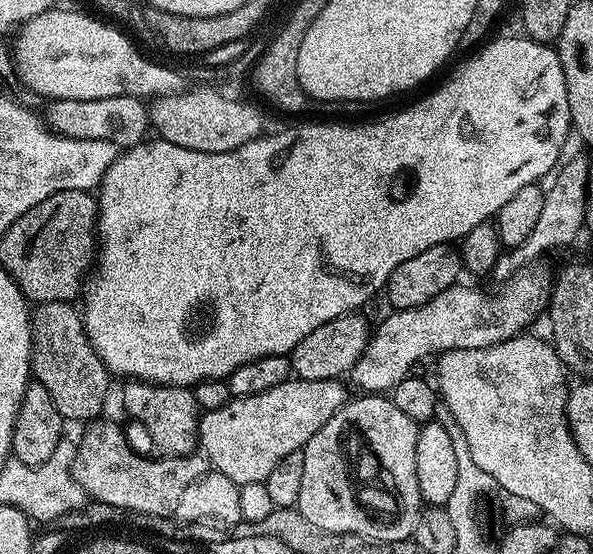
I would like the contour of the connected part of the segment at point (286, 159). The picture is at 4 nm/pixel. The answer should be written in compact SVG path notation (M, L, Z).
M507 35L504 39L493 40L494 38L492 38L490 41L484 42L474 52L476 55L472 59L465 60L460 65L459 72L452 79L445 80L432 95L427 95L420 103L415 103L412 107L397 112L396 115L387 115L384 119L377 120L376 123L303 123L300 127L285 128L280 135L264 133L258 139L250 139L245 145L225 153L205 153L204 151L185 149L181 145L173 145L169 141L160 138L156 138L155 143L144 141L135 147L126 148L115 158L113 165L109 165L105 177L97 188L97 202L99 205L97 262L94 264L93 274L86 280L85 294L81 299L81 304L83 303L83 307L81 306L83 328L87 334L87 340L93 345L97 357L101 357L101 361L107 366L107 370L116 376L127 375L125 377L128 380L142 380L144 383L191 389L194 388L196 383L206 379L226 380L227 376L233 373L233 369L237 369L249 361L257 361L261 357L269 357L270 355L290 356L291 350L297 345L297 341L301 341L308 333L313 333L313 329L317 329L317 325L325 325L337 317L363 309L359 307L365 306L378 291L380 294L386 288L393 269L397 269L397 265L401 265L401 261L409 261L409 257L417 257L417 253L425 253L425 249L433 249L433 245L461 241L469 232L477 229L477 225L491 223L498 216L501 205L505 205L505 201L512 199L520 189L525 189L525 185L539 183L547 174L554 172L558 164L558 154L561 153L566 134L572 128L571 114L569 113L569 93L565 89L565 69L561 69L559 52L554 46L535 43L529 38L516 35Z

